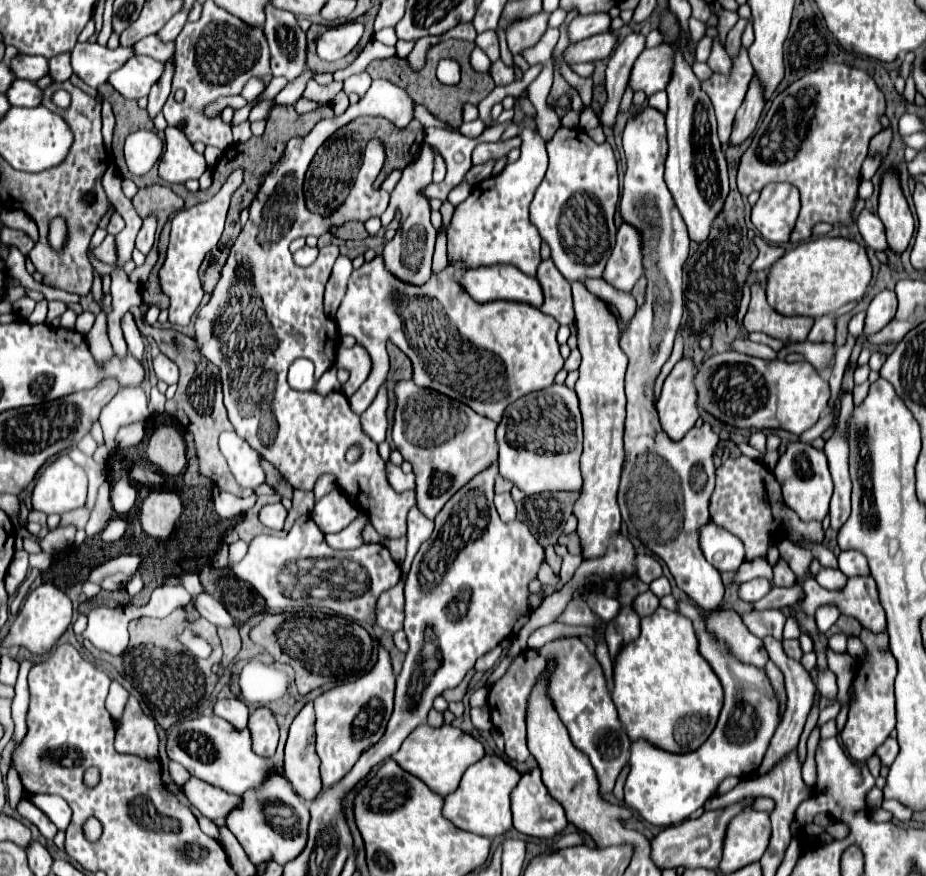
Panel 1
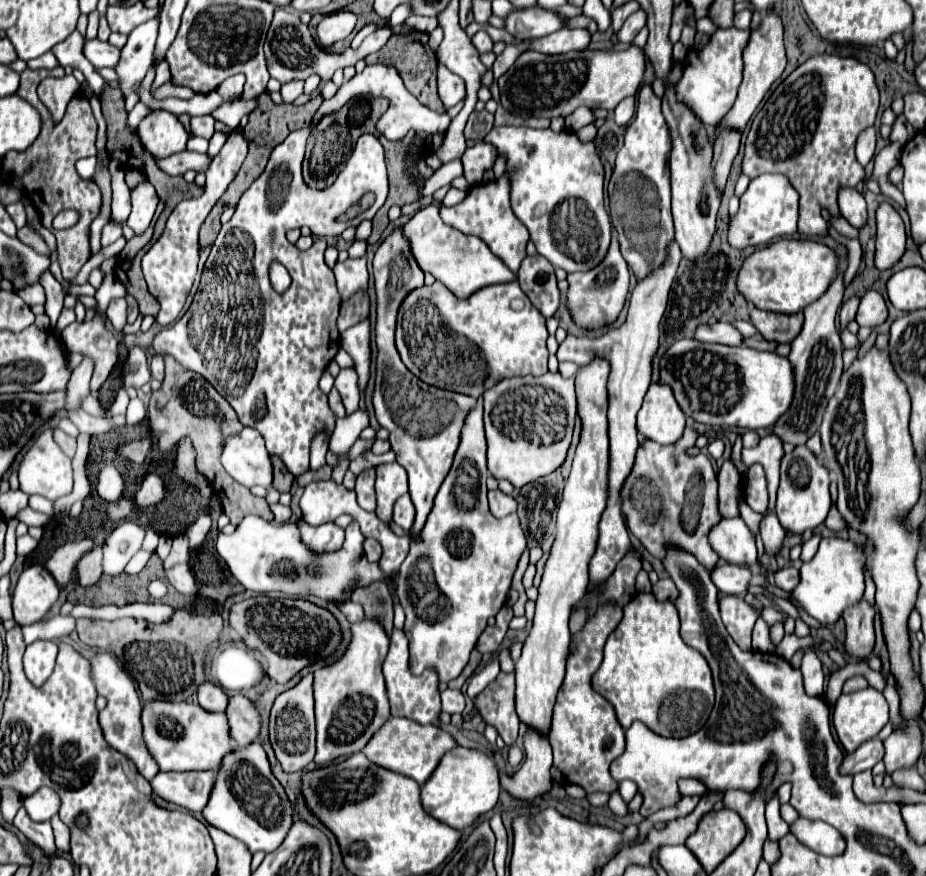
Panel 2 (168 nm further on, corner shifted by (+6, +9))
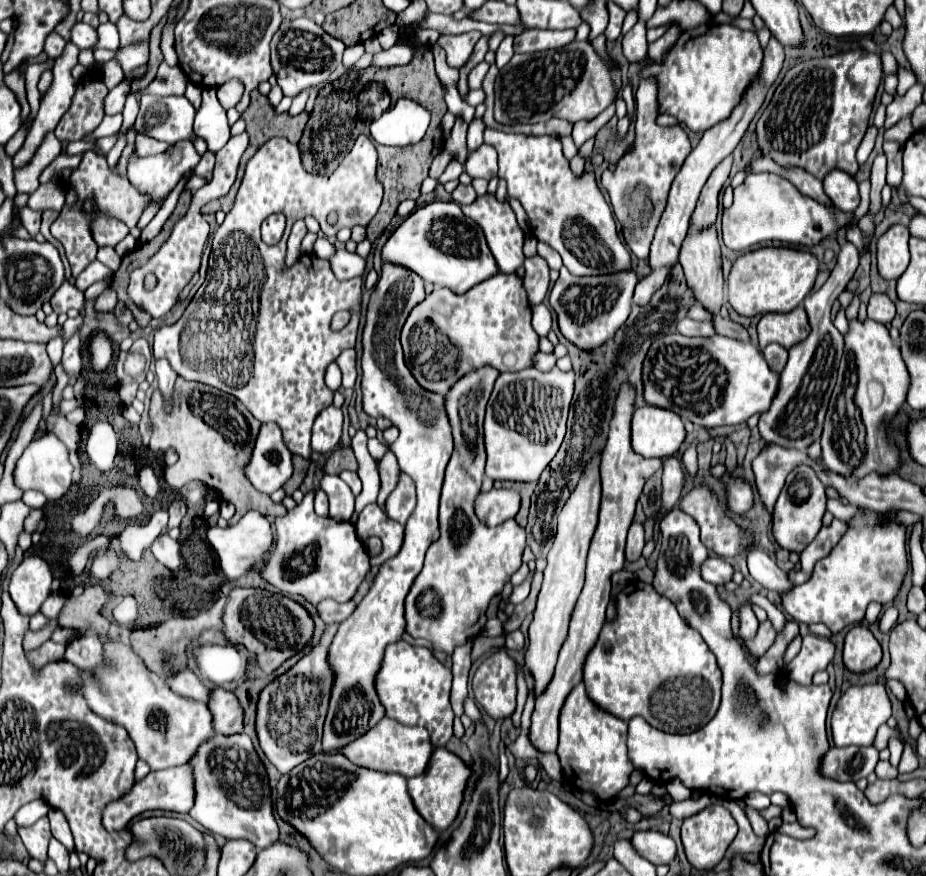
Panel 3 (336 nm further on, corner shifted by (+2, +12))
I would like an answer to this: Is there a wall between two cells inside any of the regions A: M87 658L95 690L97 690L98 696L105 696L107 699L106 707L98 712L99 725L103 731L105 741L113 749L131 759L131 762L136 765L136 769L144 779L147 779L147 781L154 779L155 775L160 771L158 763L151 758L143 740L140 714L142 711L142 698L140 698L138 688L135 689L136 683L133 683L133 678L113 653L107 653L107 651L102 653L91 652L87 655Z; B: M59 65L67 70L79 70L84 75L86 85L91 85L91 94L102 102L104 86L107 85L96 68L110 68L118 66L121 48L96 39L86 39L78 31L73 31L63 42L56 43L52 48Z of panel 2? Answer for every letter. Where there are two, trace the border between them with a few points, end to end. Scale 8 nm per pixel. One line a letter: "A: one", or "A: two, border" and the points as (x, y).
A: one
B: two, border (85, 38), (82, 44), (82, 53), (96, 67)

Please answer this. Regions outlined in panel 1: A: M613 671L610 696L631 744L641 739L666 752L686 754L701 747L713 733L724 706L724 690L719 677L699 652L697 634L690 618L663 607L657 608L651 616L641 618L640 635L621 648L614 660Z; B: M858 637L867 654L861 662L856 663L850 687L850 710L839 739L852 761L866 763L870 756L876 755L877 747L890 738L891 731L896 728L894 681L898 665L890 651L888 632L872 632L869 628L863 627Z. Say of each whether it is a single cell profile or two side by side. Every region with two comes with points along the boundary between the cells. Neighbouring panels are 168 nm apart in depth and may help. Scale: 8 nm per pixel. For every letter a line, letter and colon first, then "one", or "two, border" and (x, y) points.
A: one
B: one

